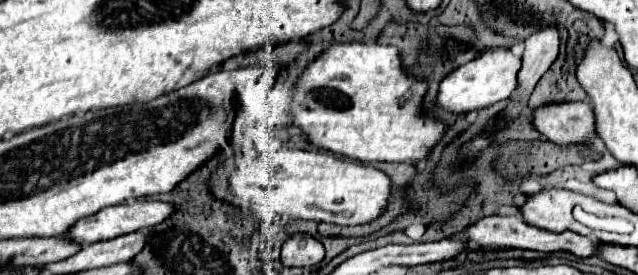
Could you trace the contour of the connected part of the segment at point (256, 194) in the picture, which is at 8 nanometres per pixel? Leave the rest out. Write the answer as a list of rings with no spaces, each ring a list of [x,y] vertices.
[[[282,148],[276,152],[264,150],[244,150],[242,156],[236,158],[236,168],[230,176],[230,190],[238,196],[238,200],[256,208],[258,214],[280,214],[286,218],[304,218],[316,222],[328,222],[338,226],[360,226],[382,216],[392,200],[392,182],[388,174],[378,170],[372,164],[364,164],[358,160],[350,160],[346,156],[312,152],[312,150],[290,150]]]

